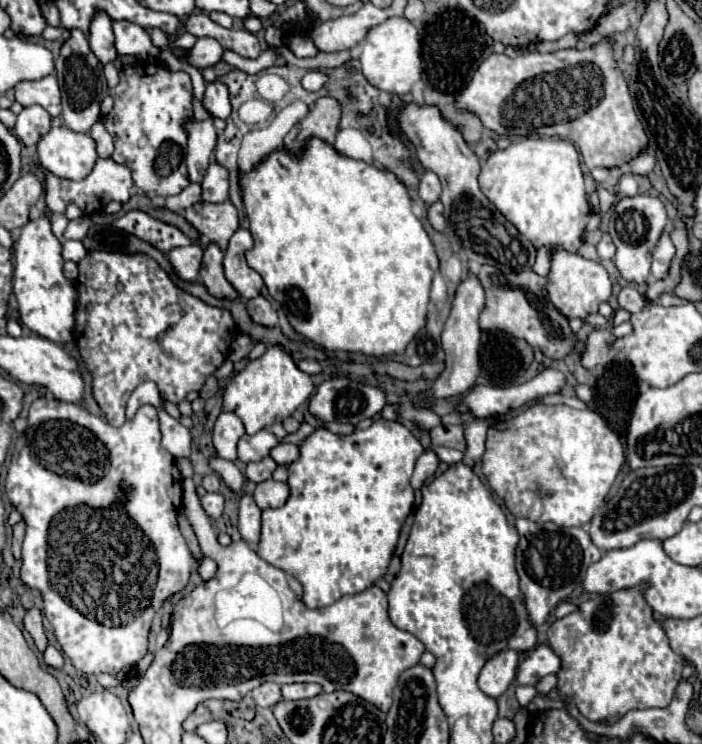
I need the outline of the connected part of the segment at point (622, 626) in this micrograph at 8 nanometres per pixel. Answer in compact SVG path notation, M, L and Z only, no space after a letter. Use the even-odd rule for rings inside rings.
M647 582L639 586L611 592L609 596L597 596L593 600L585 600L577 606L575 612L567 614L561 620L555 620L549 630L549 646L561 660L561 670L557 672L557 690L561 694L571 694L577 710L593 720L593 722L617 722L623 714L635 708L665 708L673 698L673 690L681 680L683 658L677 656L671 646L665 630L653 618L653 608L643 598L643 590L647 590ZM605 600L611 600L611 606L605 608ZM603 614L609 614L609 620L601 620Z

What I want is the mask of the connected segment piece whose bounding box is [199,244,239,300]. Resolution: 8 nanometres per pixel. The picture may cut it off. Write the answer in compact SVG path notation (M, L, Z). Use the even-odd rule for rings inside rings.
M209 244L205 250L203 266L199 272L199 282L215 298L227 298L227 300L239 298L239 294L235 292L235 288L227 282L227 278L223 274L223 252L217 244Z

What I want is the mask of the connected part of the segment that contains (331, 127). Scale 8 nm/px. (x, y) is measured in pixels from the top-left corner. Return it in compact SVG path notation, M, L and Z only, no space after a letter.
M319 98L315 106L309 110L309 114L291 128L283 148L289 154L299 156L309 138L321 138L323 142L333 144L335 134L339 130L339 118L339 102L333 98Z

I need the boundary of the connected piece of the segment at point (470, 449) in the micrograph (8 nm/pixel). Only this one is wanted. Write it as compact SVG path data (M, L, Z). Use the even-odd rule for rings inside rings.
M487 420L471 422L471 424L465 426L465 442L467 442L467 450L463 452L463 464L467 464L467 466L473 468L475 462L481 460L483 450L485 450L487 428L489 428L489 422L487 422Z

